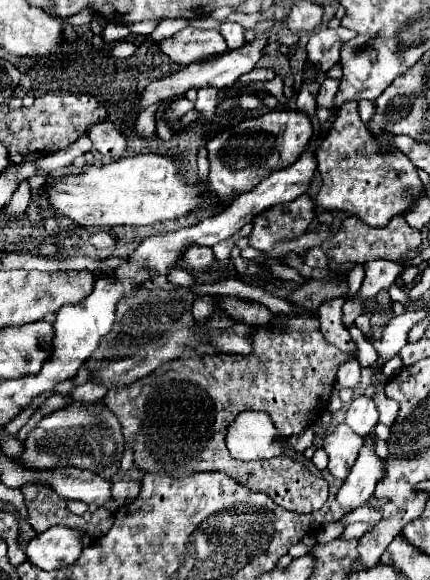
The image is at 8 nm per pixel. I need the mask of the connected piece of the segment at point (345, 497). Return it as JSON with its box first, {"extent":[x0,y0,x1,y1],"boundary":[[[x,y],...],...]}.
{"extent":[336,431,386,507],"boundary":[[[370,431],[364,437],[362,451],[350,475],[346,477],[344,485],[338,491],[336,499],[340,505],[350,505],[350,507],[366,505],[368,497],[374,493],[374,487],[378,485],[378,479],[382,479],[386,469],[384,469],[384,461],[374,451],[374,441],[376,441],[376,433]]]}

